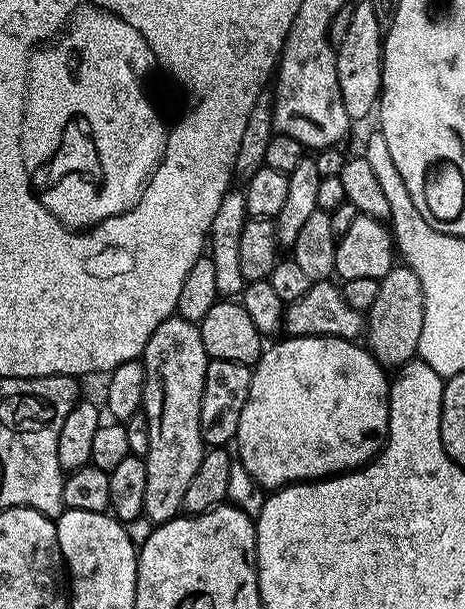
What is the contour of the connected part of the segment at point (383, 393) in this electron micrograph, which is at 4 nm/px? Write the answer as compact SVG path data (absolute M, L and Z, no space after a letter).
M295 335L282 338L282 340L282 343L277 343L274 347L266 346L262 350L260 359L252 368L253 376L247 405L243 405L243 413L239 417L239 429L235 440L236 458L243 465L245 472L249 474L250 480L261 489L266 489L265 487L280 489L295 483L328 479L364 467L380 452L389 437L389 384L391 379L390 376L385 376L388 375L386 368L382 367L376 357L360 342L352 339L336 339L330 335Z

